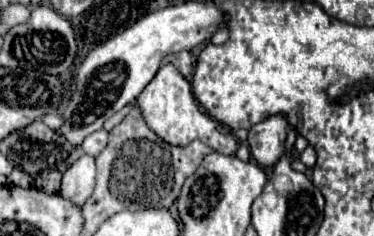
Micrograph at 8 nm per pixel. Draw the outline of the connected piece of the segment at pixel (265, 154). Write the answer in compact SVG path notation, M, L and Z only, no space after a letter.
M284 114L268 116L250 128L250 152L260 166L270 168L280 160L280 154L284 154L284 140L288 128L290 126Z

